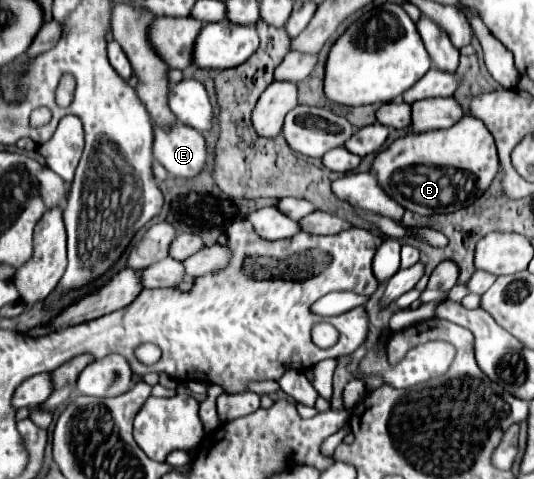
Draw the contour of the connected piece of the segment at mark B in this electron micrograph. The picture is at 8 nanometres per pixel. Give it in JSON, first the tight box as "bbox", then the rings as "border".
{"bbox":[370,116,498,216],"border":[[[464,116],[462,120],[458,120],[458,124],[454,124],[448,130],[430,130],[422,134],[410,132],[394,140],[386,150],[376,154],[370,172],[376,176],[380,188],[392,200],[396,200],[402,208],[416,212],[420,216],[448,214],[448,212],[466,208],[468,204],[472,204],[476,198],[480,198],[486,192],[486,188],[498,174],[498,154],[496,154],[494,138],[484,126],[484,122],[472,116]]]}

